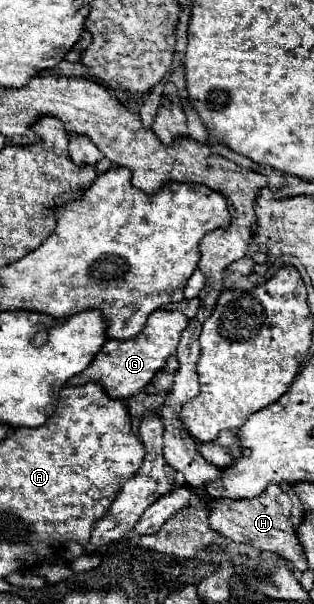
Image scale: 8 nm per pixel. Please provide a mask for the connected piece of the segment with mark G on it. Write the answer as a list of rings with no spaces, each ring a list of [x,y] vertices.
[[[163,308],[155,310],[151,318],[147,318],[141,336],[125,342],[107,340],[101,352],[97,352],[97,356],[93,358],[93,362],[81,374],[75,374],[69,380],[69,384],[83,386],[87,382],[99,382],[109,394],[109,398],[117,398],[117,400],[127,400],[129,396],[139,394],[147,386],[147,382],[151,382],[153,376],[167,364],[167,358],[175,356],[181,332],[187,328],[187,324],[189,320],[181,312],[171,312]]]

